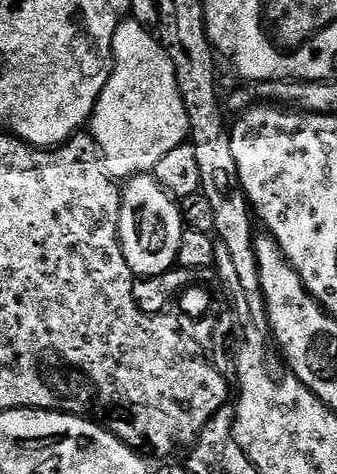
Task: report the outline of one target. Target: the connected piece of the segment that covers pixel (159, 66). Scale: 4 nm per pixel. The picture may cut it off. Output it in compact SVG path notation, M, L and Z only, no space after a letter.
M133 16L125 17L116 28L112 38L111 73L108 83L94 105L91 113L90 127L91 137L99 148L100 156L106 159L105 167L114 168L122 163L126 174L150 174L154 167L168 154L168 150L174 150L176 146L185 143L190 134L190 122L188 110L183 104L183 98L178 88L175 67L165 53L165 49L159 46L149 29L139 23Z

